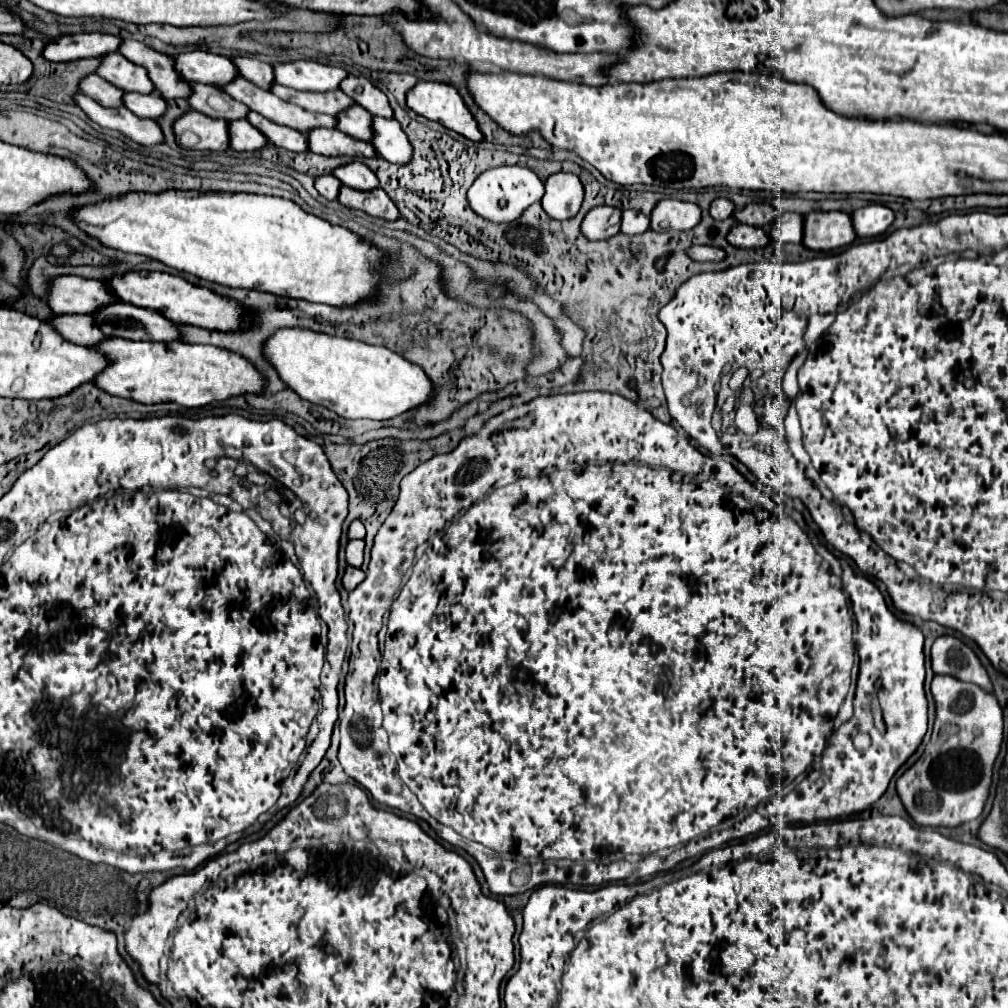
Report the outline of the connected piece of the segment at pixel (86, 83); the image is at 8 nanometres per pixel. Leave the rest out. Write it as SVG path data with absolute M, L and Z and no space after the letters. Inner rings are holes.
M97 74L89 76L87 80L83 80L81 92L85 96L91 96L95 102L99 102L101 106L107 106L107 108L121 108L123 106L125 92L115 88L113 84L107 84L107 80L103 80Z

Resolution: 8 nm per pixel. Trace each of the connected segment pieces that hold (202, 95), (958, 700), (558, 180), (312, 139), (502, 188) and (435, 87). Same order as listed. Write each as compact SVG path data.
M191 84L191 108L209 116L209 118L223 118L223 120L243 120L249 114L249 108L243 102L231 98L225 90L211 88L207 84Z
M935 676L931 682L931 694L937 706L937 718L935 718L931 740L925 748L925 754L897 780L897 792L909 816L919 826L955 828L983 814L991 788L993 764L1003 744L1003 710L993 694L979 690L969 682L961 682L955 676Z
M551 174L545 182L545 196L541 200L543 210L553 220L573 218L583 202L583 184L575 174Z
M317 128L309 132L309 150L323 156L351 156L351 158L377 158L377 150L369 142L353 140L341 130Z
M501 166L501 168L491 168L483 172L471 184L467 192L467 202L469 202L469 208L481 218L493 224L503 224L503 222L513 222L515 218L519 218L523 210L531 206L533 202L541 200L541 196L543 196L543 184L535 172L521 166Z
M417 82L407 92L407 106L419 116L435 120L469 140L483 140L483 134L479 132L475 118L471 116L471 112L467 110L461 96L455 92L451 84Z

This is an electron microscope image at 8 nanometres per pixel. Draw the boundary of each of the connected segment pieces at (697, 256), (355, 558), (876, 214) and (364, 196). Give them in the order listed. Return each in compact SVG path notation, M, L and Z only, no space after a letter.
M695 246L695 248L691 248L689 256L697 262L719 262L725 258L725 250L711 248L711 246Z
M351 540L347 546L347 564L359 568L363 564L363 548L365 548L363 540Z
M871 204L853 212L853 226L857 236L861 238L875 238L881 236L895 220L891 208L881 204Z
M341 186L339 202L343 206L347 206L347 208L363 210L369 216L377 216L377 218L385 218L385 220L401 218L399 210L395 208L391 198L381 188L369 190L369 192L361 192L361 190L353 190L349 186Z

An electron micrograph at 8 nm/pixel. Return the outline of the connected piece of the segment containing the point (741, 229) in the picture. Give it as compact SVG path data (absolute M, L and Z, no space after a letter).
M735 224L735 228L731 228L731 232L727 234L727 240L737 248L765 248L769 244L769 236L763 228L747 224Z

